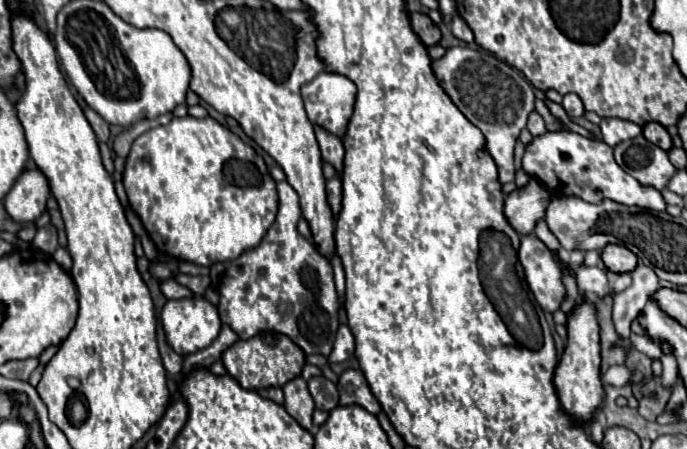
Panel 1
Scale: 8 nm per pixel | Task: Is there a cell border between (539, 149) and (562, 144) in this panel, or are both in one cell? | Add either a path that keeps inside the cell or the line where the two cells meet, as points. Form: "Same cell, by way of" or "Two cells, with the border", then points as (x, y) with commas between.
Same cell, by way of (553, 144)

